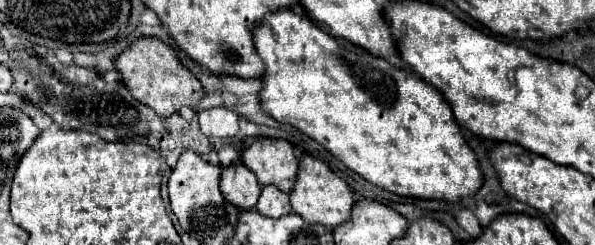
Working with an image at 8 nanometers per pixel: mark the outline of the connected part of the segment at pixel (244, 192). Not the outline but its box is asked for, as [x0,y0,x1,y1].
[220,164,262,210]

